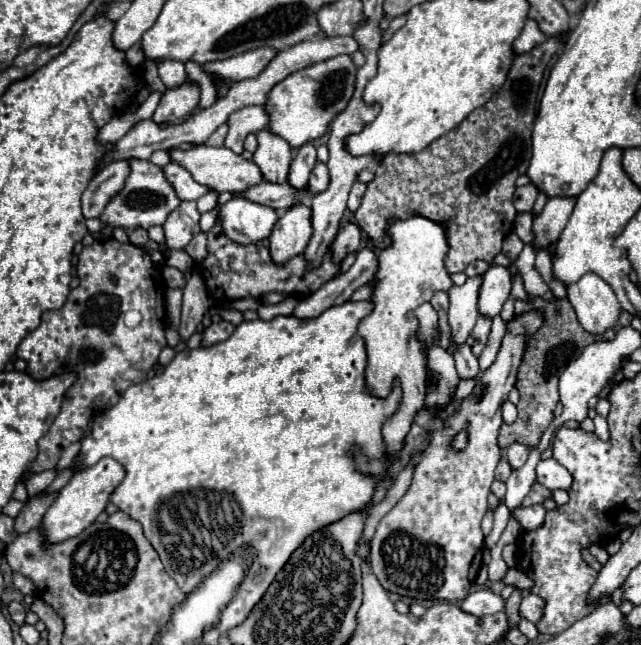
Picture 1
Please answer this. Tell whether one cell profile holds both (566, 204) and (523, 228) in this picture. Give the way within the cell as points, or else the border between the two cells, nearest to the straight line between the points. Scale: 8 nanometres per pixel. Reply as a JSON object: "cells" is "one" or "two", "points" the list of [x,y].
{"cells":"two","points":[[533,245],[533,241],[536,241],[536,237],[533,231],[533,221],[536,216]]}

